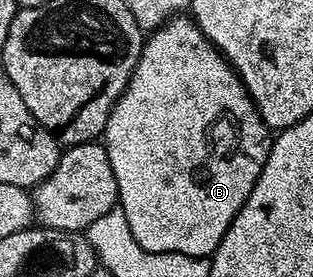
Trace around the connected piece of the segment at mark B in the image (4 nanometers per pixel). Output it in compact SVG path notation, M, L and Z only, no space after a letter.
M173 16L160 29L151 31L147 35L128 86L110 112L110 120L104 129L102 142L110 156L110 168L114 168L114 180L118 184L118 209L126 216L126 224L130 224L130 232L134 240L138 240L138 244L142 244L146 252L181 254L195 258L208 258L218 248L222 236L226 236L226 228L230 228L234 216L238 216L242 204L246 204L272 147L268 126L262 120L254 100L248 95L248 89L236 75L236 69L224 59L218 47L196 27L195 21L188 16Z

